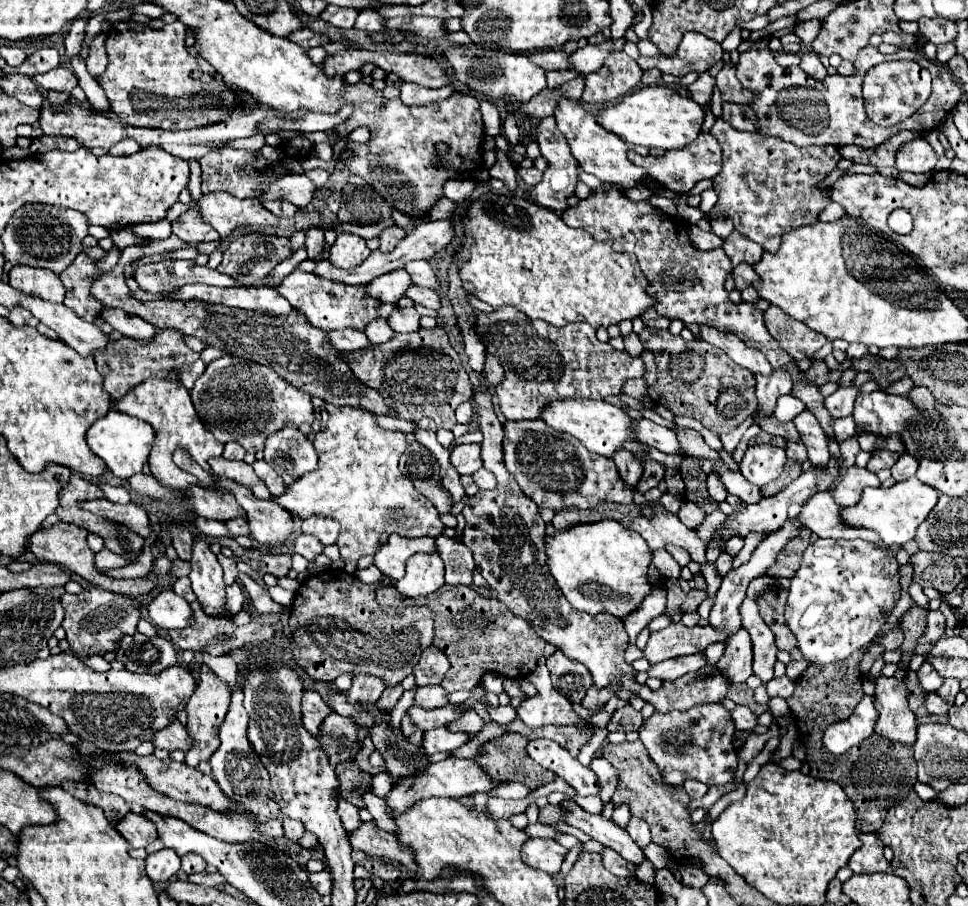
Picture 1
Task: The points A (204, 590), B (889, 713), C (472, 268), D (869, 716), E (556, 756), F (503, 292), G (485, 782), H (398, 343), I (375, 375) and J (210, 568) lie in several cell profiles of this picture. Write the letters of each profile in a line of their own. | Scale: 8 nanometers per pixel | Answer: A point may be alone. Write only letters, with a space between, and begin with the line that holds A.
A J
B
C F
D
E
G
H I

